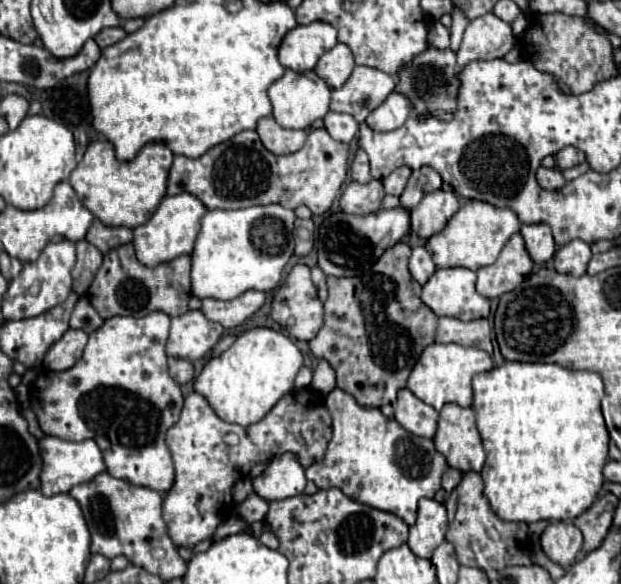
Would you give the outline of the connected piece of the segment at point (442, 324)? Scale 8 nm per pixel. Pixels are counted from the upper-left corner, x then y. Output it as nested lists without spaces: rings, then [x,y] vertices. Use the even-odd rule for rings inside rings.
[[[440,318],[436,342],[442,342],[442,344],[454,342],[460,346],[476,346],[476,348],[492,354],[490,324],[484,318],[472,320],[472,322],[462,322],[458,318]]]

